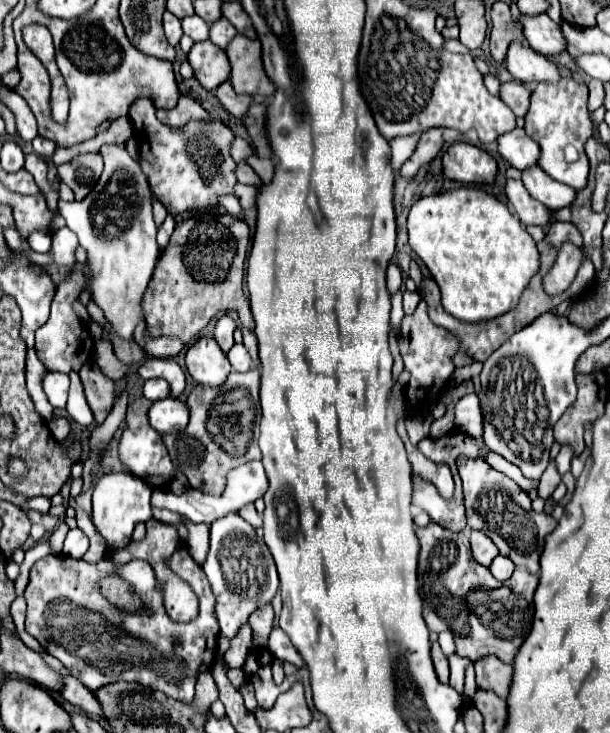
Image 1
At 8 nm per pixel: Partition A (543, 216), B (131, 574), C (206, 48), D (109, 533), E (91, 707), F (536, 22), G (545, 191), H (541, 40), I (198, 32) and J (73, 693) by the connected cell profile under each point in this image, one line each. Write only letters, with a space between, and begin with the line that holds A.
A
B
C
D
E J
F H
G
I

